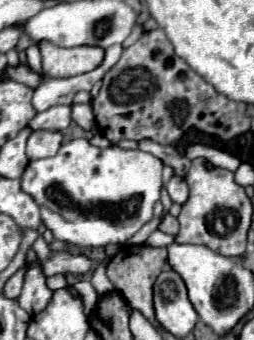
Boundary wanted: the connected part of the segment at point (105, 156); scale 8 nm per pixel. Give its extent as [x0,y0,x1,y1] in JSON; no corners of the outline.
[21,139,163,247]

